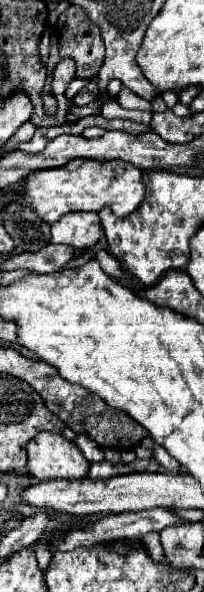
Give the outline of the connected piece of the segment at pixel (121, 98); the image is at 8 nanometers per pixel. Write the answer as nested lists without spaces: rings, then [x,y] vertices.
[[[123,87],[117,95],[118,103],[125,109],[139,109],[153,113],[151,102],[136,95],[127,87]]]

